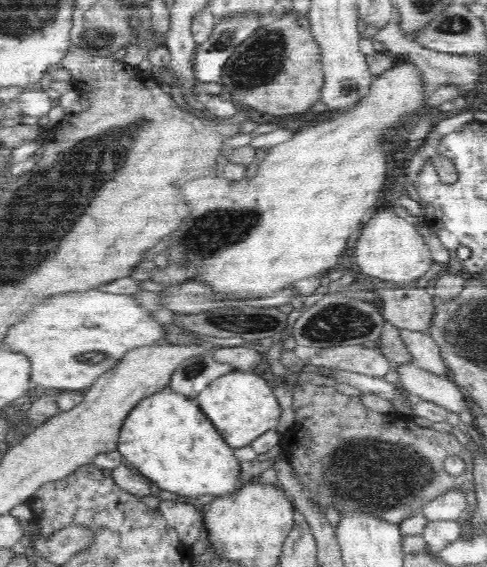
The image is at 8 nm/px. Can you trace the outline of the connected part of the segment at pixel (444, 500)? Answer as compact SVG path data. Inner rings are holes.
M453 489L453 491L447 491L447 493L433 499L430 503L422 505L423 511L421 513L429 522L463 521L466 507L466 493Z

